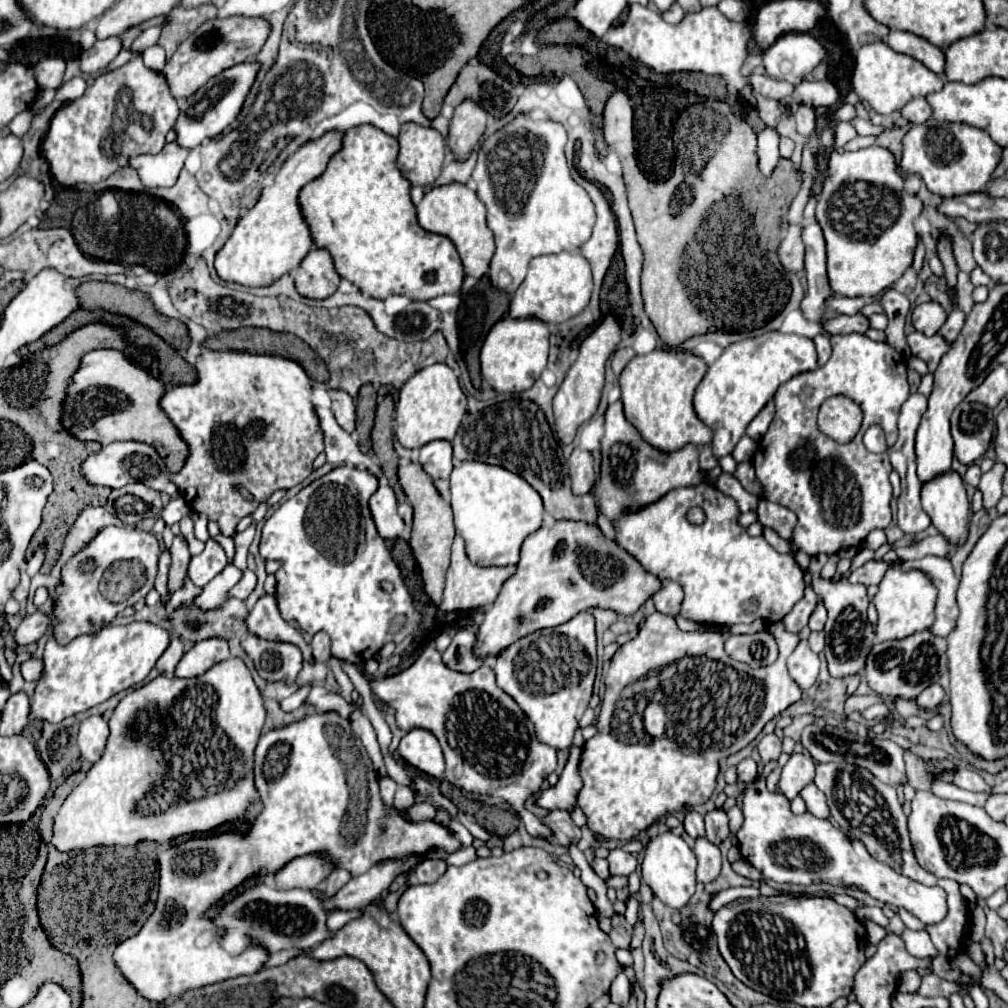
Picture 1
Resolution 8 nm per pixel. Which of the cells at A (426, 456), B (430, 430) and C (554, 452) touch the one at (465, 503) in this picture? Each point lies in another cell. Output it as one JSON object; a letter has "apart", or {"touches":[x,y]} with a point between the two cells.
{"A":{"touches":[451,470]},"B":"apart","C":{"touches":[511,472]}}

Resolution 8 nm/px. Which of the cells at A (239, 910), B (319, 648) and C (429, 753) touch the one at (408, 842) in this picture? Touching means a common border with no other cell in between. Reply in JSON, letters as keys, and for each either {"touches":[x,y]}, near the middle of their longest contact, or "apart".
{"A":{"touches":[243,949]},"B":"apart","C":"apart"}

